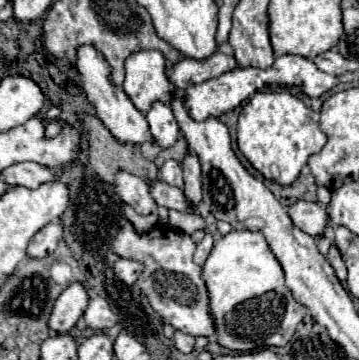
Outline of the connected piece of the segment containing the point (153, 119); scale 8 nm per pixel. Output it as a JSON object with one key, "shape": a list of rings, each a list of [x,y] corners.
{"shape":[[[156,102],[152,106],[152,110],[146,114],[146,120],[148,120],[148,126],[150,126],[152,138],[160,148],[174,146],[174,142],[180,136],[180,128],[178,128],[176,118],[174,118],[168,104]]]}

